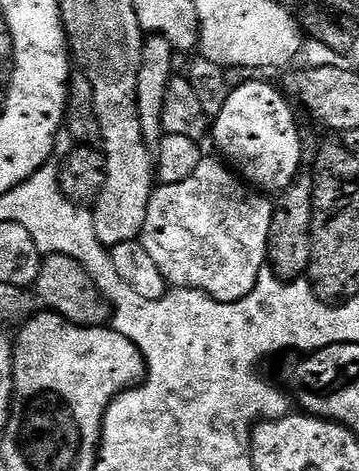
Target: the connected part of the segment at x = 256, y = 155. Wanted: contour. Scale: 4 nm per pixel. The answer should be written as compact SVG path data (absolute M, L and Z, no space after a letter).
M248 81L223 98L210 129L219 154L228 160L241 178L257 190L280 193L298 177L302 161L302 141L298 125L285 94L264 82Z

